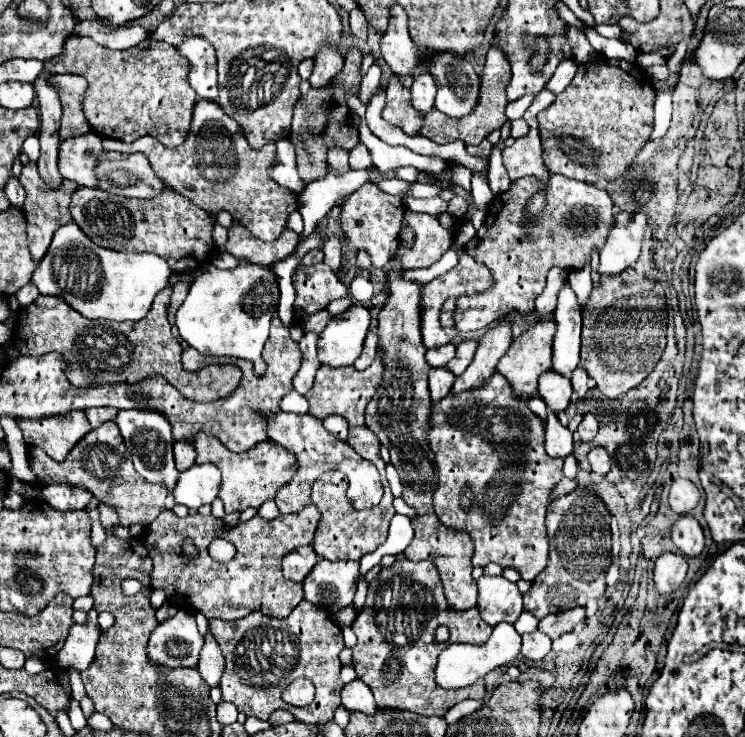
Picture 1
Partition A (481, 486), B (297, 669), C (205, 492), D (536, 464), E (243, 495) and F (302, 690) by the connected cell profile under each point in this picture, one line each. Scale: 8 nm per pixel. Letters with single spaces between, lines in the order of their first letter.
A D
B
C
E
F

